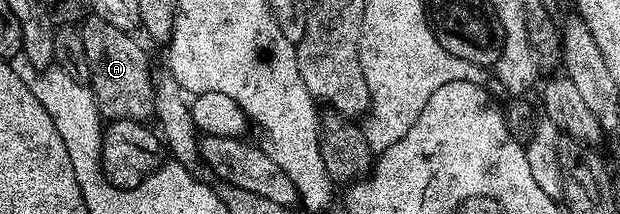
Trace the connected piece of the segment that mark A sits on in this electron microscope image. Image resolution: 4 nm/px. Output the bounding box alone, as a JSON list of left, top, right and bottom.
[80,17,154,122]

